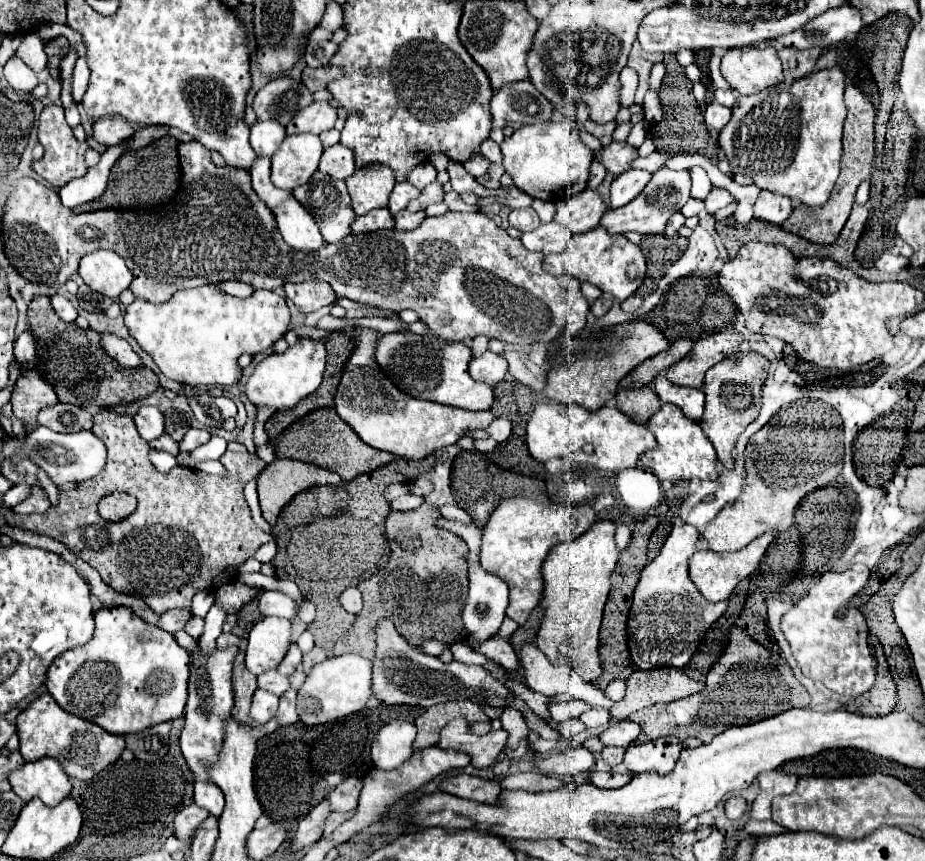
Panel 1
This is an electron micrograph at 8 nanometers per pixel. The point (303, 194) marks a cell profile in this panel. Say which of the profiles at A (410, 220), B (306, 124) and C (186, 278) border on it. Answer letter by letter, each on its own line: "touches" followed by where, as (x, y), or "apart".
A: apart
B: apart
C: touches (340, 239)

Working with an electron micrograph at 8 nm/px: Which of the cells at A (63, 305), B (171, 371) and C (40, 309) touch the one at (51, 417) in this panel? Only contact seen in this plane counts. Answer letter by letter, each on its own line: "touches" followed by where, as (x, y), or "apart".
A: apart
B: apart
C: touches (72, 404)

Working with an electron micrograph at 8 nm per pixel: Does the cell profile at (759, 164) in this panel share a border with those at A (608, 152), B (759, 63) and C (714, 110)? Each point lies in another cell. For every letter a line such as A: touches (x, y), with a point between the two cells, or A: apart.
A: apart
B: touches (761, 90)
C: touches (727, 122)

